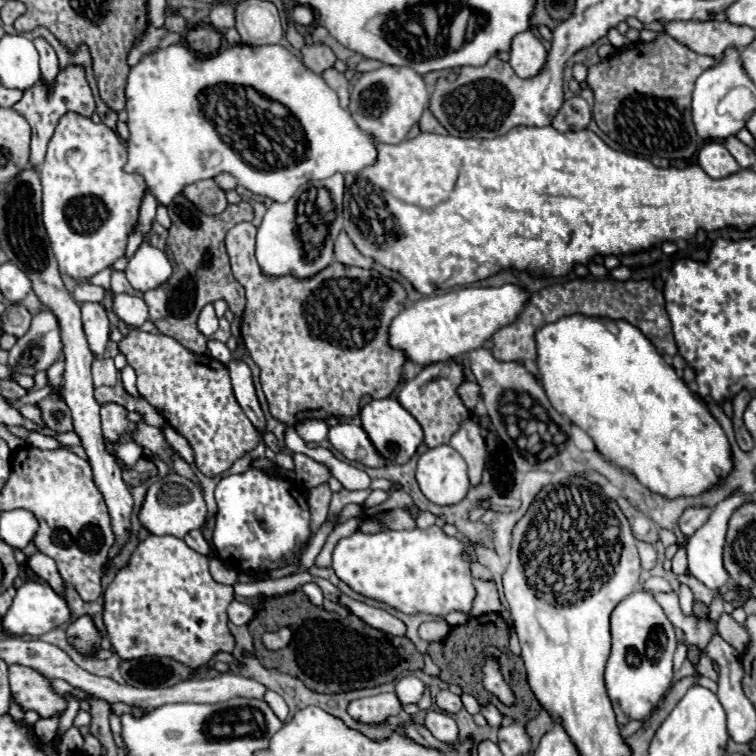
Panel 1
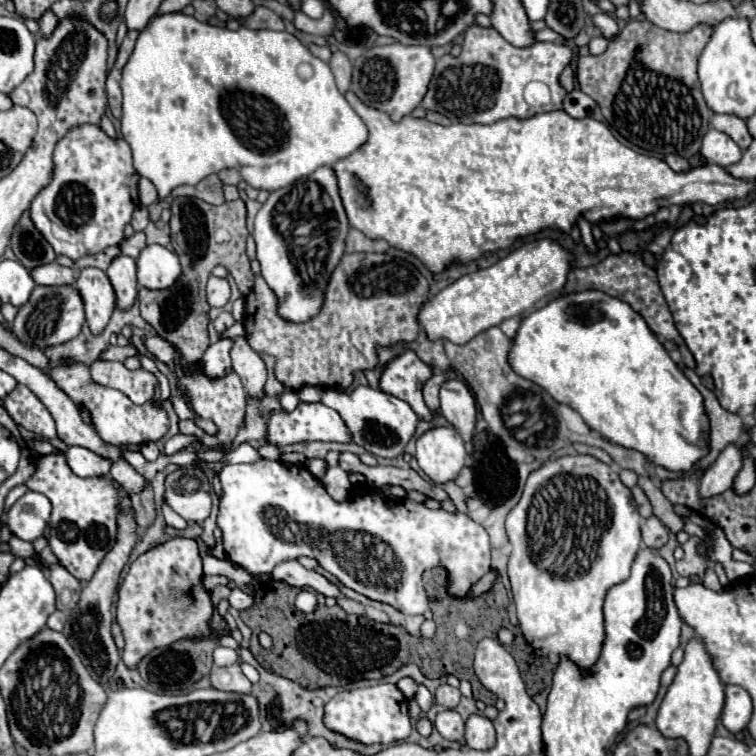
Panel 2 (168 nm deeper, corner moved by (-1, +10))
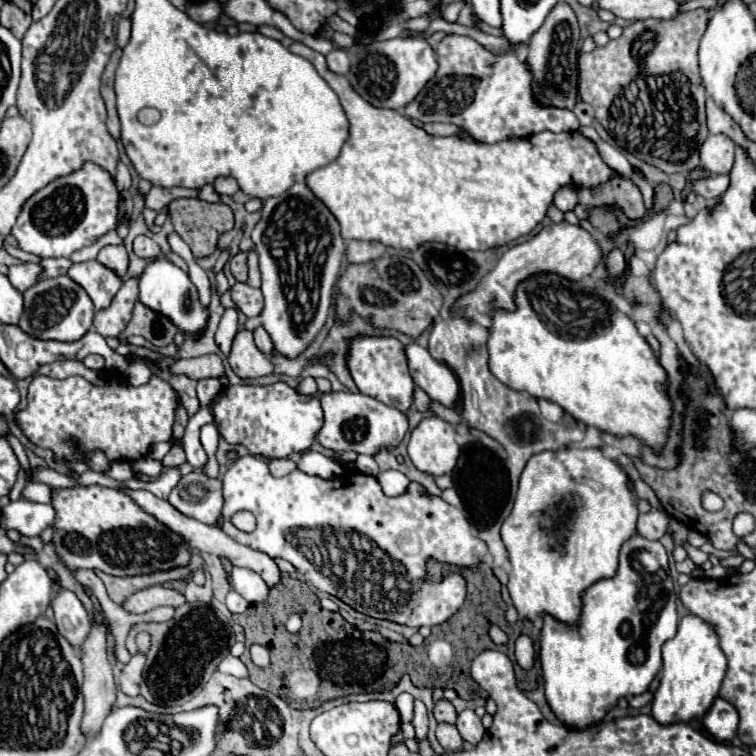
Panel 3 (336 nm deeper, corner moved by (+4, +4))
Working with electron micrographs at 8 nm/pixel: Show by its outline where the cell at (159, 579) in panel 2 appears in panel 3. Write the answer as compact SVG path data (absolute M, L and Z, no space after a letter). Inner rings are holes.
M138 653L130 659L130 663L120 673L120 689L128 697L136 697L140 693L140 673L146 663L146 655Z

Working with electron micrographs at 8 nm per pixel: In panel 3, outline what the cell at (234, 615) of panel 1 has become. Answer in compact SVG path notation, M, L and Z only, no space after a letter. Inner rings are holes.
M230 591L230 593L226 595L226 607L228 607L232 613L244 613L244 611L250 607L250 603L248 603L240 593Z

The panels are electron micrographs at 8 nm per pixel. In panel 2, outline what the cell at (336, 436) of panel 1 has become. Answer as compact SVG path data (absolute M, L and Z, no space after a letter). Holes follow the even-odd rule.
M299 403L293 413L275 411L269 421L267 439L279 445L293 445L299 441L353 441L341 415L321 403Z

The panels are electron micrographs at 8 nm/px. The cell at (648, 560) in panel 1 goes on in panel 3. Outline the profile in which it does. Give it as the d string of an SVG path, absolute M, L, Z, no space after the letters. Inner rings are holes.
M652 509L648 513L638 515L636 531L646 539L660 539L668 531L668 515L660 509Z

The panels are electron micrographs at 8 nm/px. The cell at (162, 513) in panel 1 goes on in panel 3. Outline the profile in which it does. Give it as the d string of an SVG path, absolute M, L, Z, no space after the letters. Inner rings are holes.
M202 471L184 475L172 489L168 501L184 515L198 519L206 525L216 525L222 513L222 483L220 479L206 477Z

